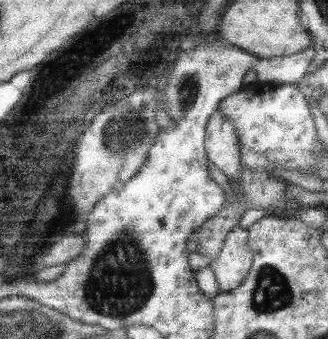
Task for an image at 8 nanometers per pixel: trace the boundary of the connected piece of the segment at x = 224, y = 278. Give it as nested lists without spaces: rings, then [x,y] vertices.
[[[239,224],[234,226],[225,237],[217,257],[209,263],[217,280],[219,293],[231,292],[247,276],[253,256],[247,240],[247,229]]]

